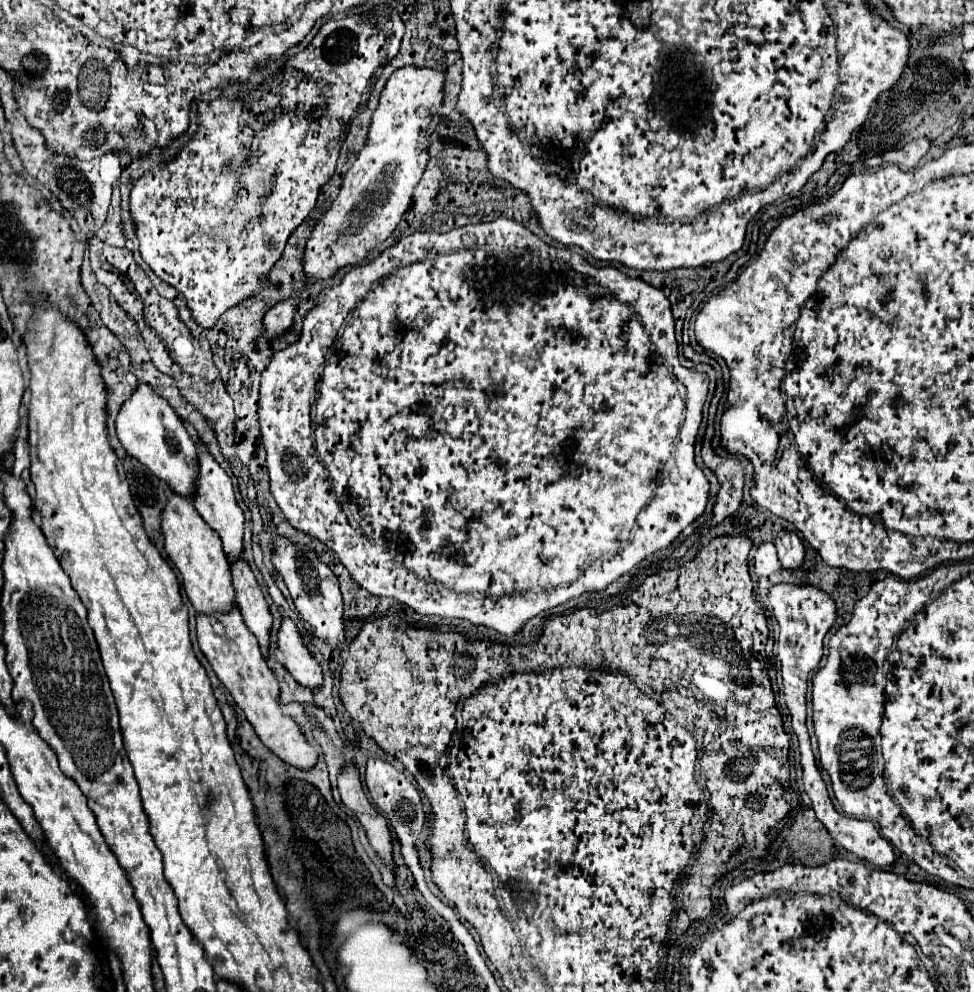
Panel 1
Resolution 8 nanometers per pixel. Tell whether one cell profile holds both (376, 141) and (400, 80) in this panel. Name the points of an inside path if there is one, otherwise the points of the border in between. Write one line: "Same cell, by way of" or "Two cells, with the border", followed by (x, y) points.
Same cell, by way of (383, 133)

